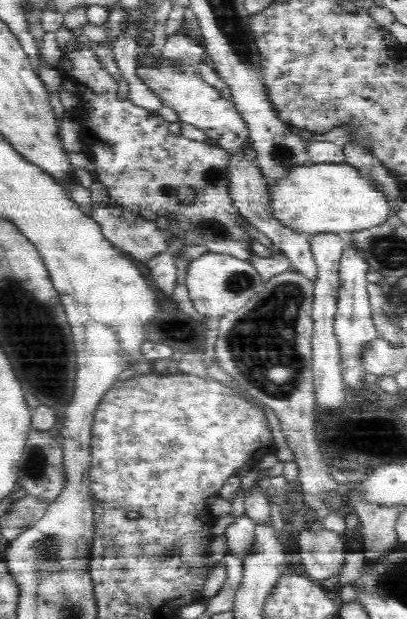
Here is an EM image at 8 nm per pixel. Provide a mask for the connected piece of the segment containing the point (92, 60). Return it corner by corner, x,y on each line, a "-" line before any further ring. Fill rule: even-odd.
89,43
85,44
82,49
78,51
70,51
69,58
70,62
72,62
72,72
62,72
62,76
74,82
74,86
76,88
75,94
81,100
80,102
86,101
86,103
90,105
90,112
86,114
83,122
87,127
90,128
93,136
89,139
89,141
84,142
85,145
88,146
89,150
92,150
93,160
95,161
97,167
98,178
103,186
108,190
111,199
115,200
117,203
120,203
120,205
122,204
122,207
134,206
134,204
138,204
138,206
148,206
148,208
158,210
156,212
158,216
163,216
163,214
165,214
166,217
172,219
172,223
178,224
178,228
173,233
173,237
181,238
183,245
206,245
212,252
228,253
232,256
236,256
236,258
240,260
245,260
246,262
248,262
247,256
252,253
252,249
250,249
249,243
252,238
250,238
248,234
244,232
244,230
240,229
238,225
236,225
236,220
240,220
242,216
238,212
235,212
234,207
232,207
232,201
230,201
230,197
228,197
228,191
226,191
226,161
224,161
224,155
222,155
222,151
218,151
216,147
212,147
204,142
195,142
186,139
183,136
176,136
172,134
169,130
168,121
162,119
162,117
155,112
141,109
139,106
132,104
129,100
120,100
119,98
117,98
116,92
118,83
116,83
112,79
112,77
104,70
102,63
98,61
98,57
95,55
96,52
94,52
91,47
92,45

